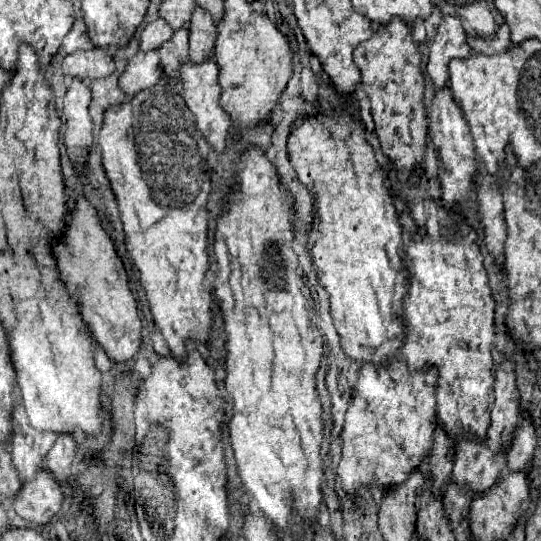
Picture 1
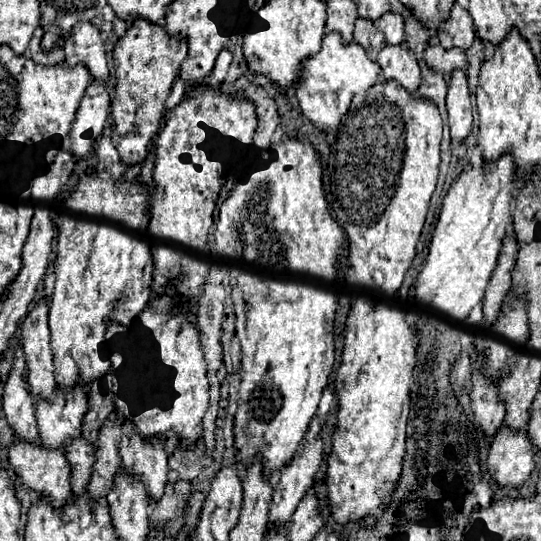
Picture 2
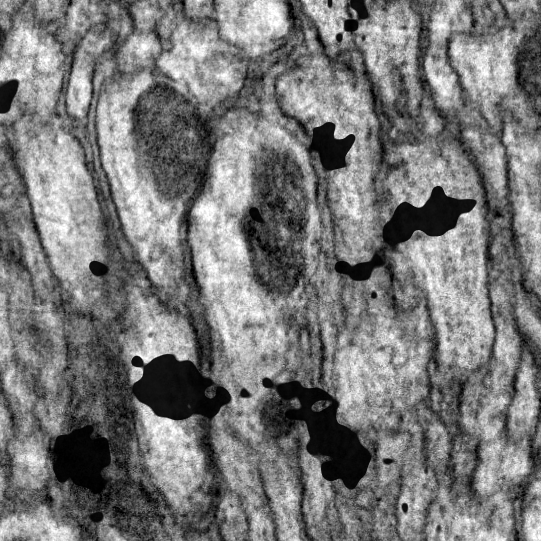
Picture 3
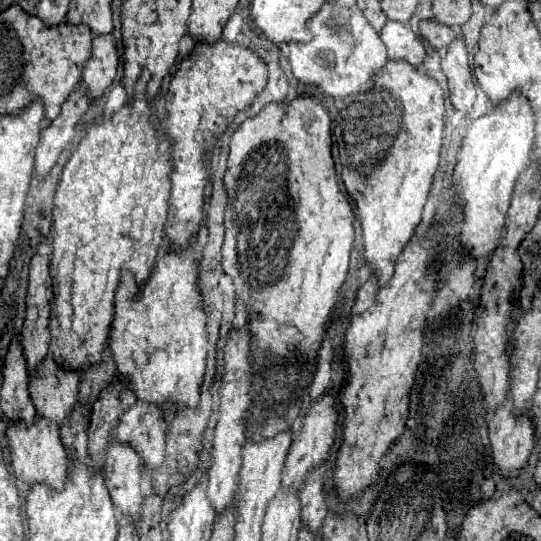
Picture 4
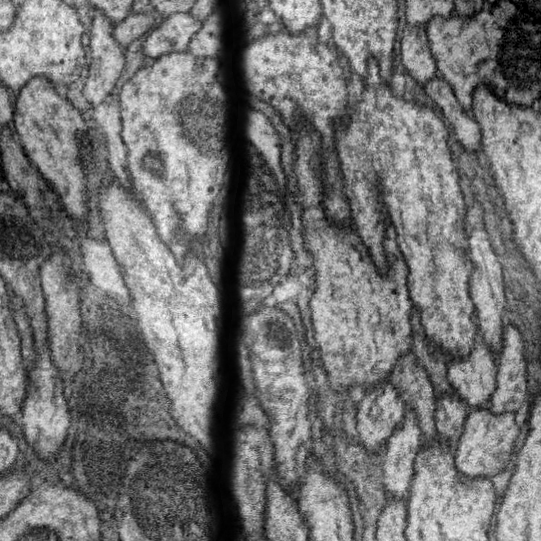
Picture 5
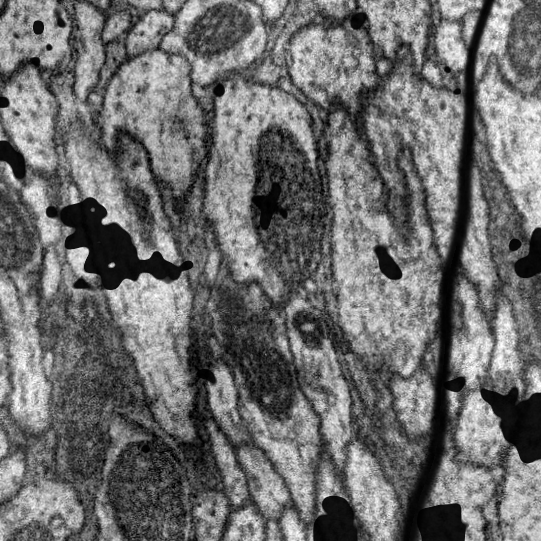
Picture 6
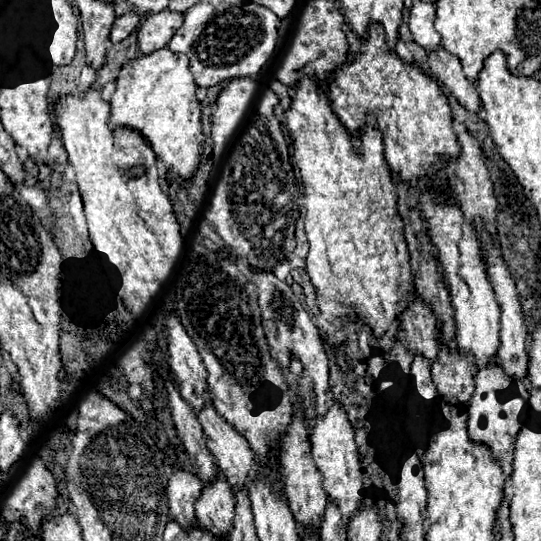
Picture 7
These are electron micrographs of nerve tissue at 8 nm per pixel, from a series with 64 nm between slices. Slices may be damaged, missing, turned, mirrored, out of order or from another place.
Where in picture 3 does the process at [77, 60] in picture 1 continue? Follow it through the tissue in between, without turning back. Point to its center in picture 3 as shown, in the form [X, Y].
[96, 44]

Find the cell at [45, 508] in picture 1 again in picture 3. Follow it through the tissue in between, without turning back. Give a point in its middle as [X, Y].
[30, 459]

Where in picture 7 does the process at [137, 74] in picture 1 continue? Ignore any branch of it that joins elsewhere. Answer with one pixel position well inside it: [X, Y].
[157, 32]

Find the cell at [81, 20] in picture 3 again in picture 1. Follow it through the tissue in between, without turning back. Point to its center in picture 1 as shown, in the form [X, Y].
[77, 40]

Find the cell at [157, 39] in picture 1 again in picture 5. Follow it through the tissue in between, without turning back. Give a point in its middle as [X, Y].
[167, 2]

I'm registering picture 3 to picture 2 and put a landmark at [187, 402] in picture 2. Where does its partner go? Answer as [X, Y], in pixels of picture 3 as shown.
[356, 417]

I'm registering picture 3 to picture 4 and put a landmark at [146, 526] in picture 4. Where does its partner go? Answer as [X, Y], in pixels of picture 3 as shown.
[394, 526]

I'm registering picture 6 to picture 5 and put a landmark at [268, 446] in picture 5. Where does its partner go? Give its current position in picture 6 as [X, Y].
[317, 449]

